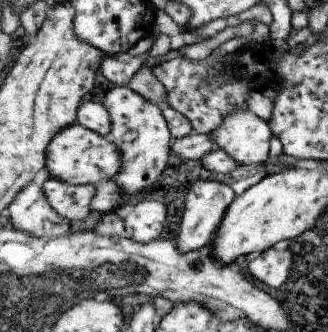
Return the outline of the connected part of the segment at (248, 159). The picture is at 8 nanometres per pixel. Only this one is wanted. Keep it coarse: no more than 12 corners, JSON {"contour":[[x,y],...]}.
{"contour":[[248,108],[228,115],[214,133],[240,165],[271,156],[268,121]]}

